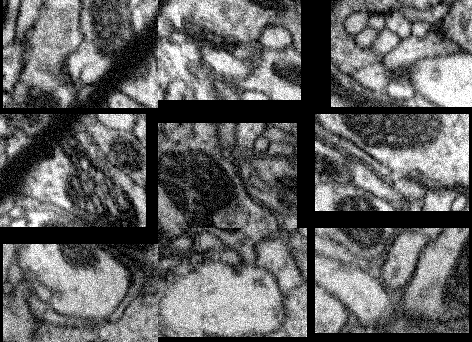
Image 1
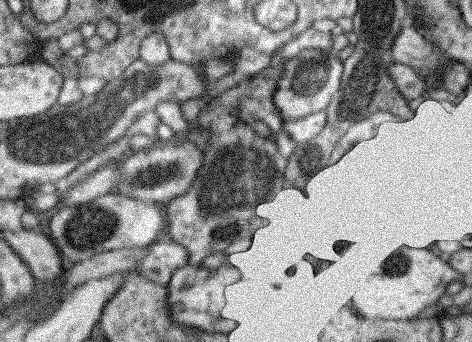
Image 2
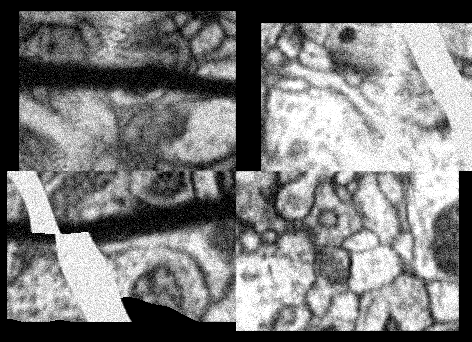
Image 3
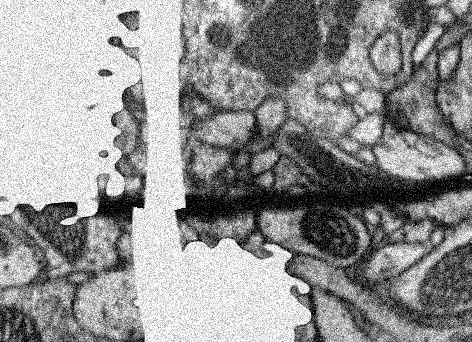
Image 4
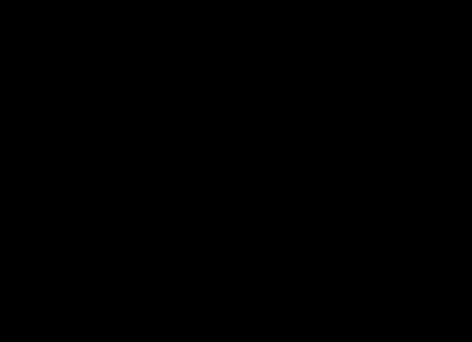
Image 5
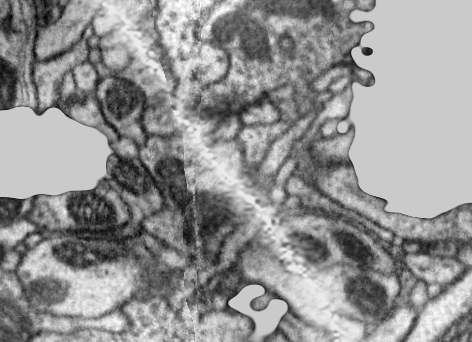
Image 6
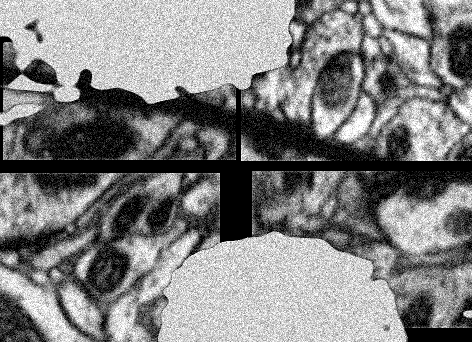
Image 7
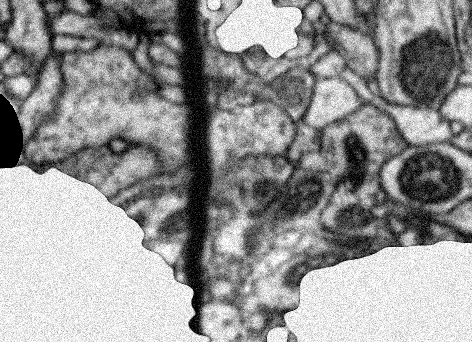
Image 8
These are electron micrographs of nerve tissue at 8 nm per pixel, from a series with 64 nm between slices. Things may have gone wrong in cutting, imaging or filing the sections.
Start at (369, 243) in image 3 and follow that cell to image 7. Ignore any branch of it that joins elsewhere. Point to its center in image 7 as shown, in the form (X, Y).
(370, 49)

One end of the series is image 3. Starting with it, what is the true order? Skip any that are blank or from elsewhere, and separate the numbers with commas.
3, 8, 6, 7, 1, 2, 4

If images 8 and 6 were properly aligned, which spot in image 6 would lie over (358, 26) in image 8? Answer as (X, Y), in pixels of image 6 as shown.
(55, 42)

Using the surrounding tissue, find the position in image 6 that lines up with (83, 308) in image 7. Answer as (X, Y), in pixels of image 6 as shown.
(395, 323)

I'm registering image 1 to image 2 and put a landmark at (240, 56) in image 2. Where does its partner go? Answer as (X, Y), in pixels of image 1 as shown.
(184, 32)

